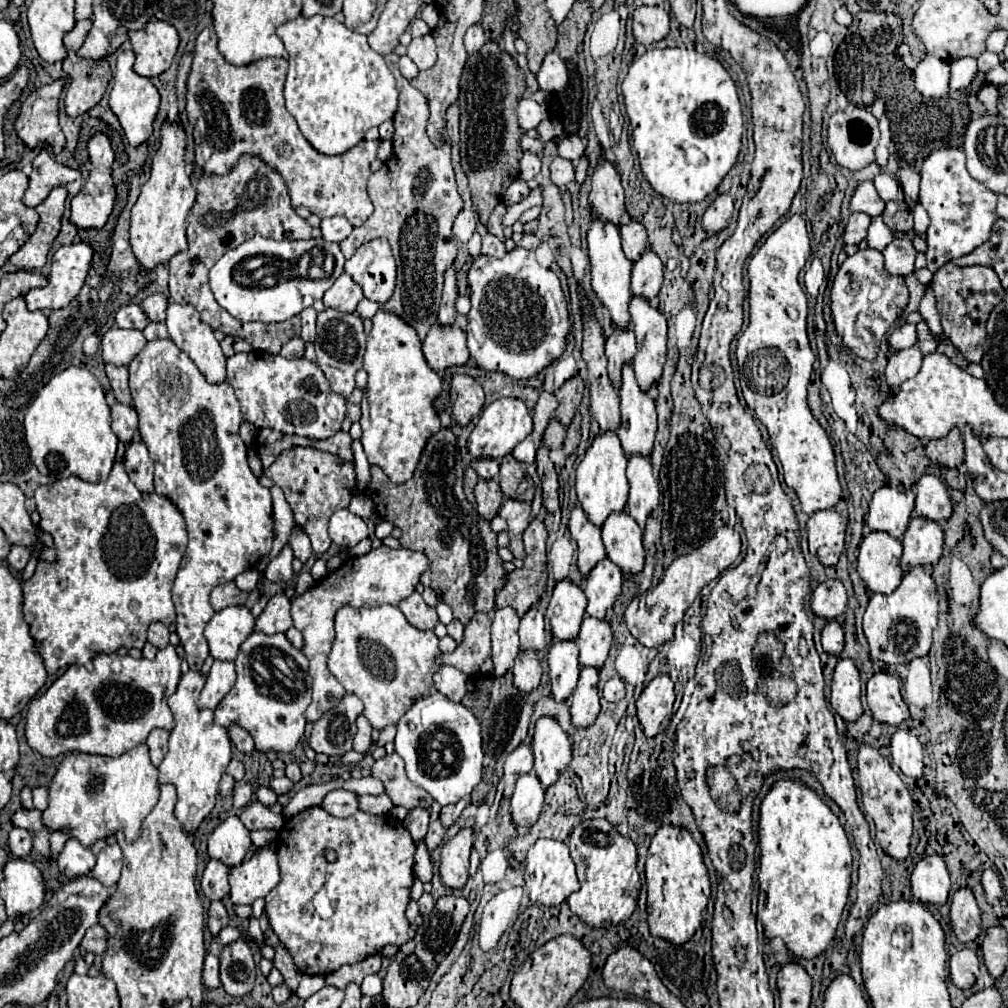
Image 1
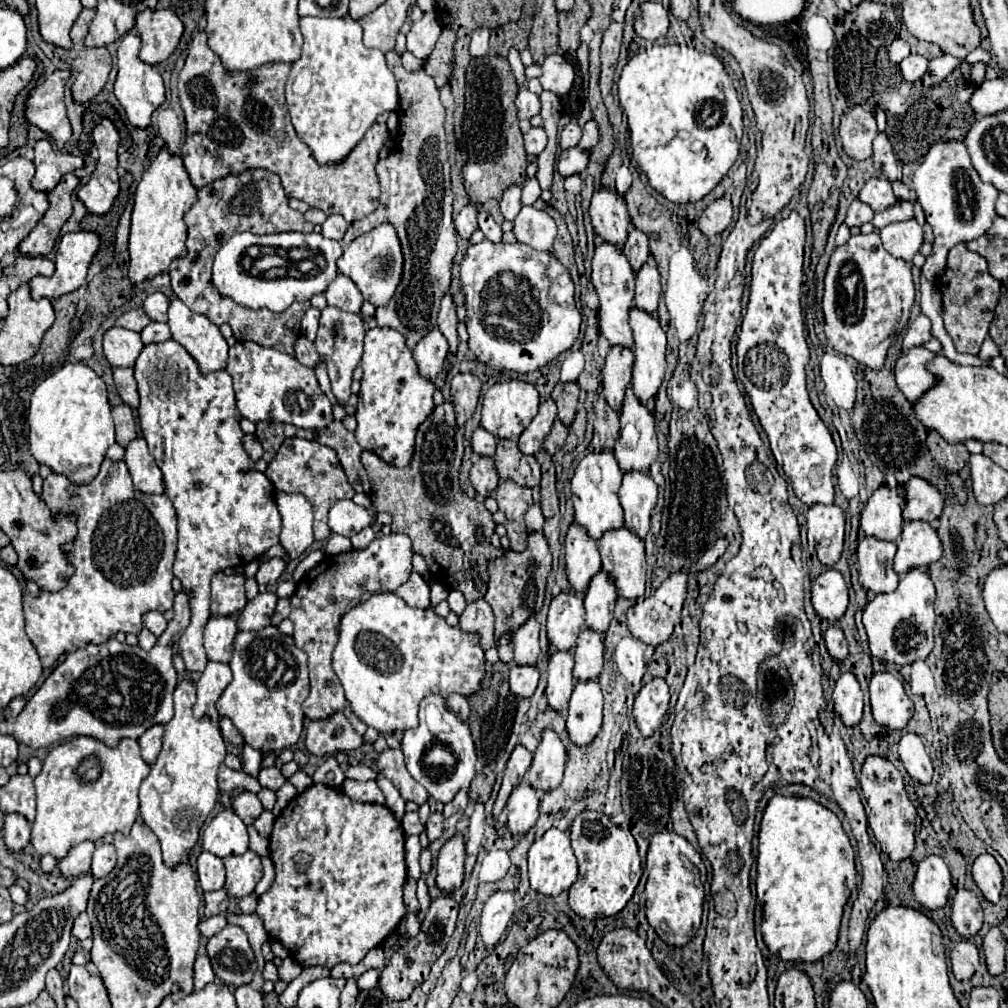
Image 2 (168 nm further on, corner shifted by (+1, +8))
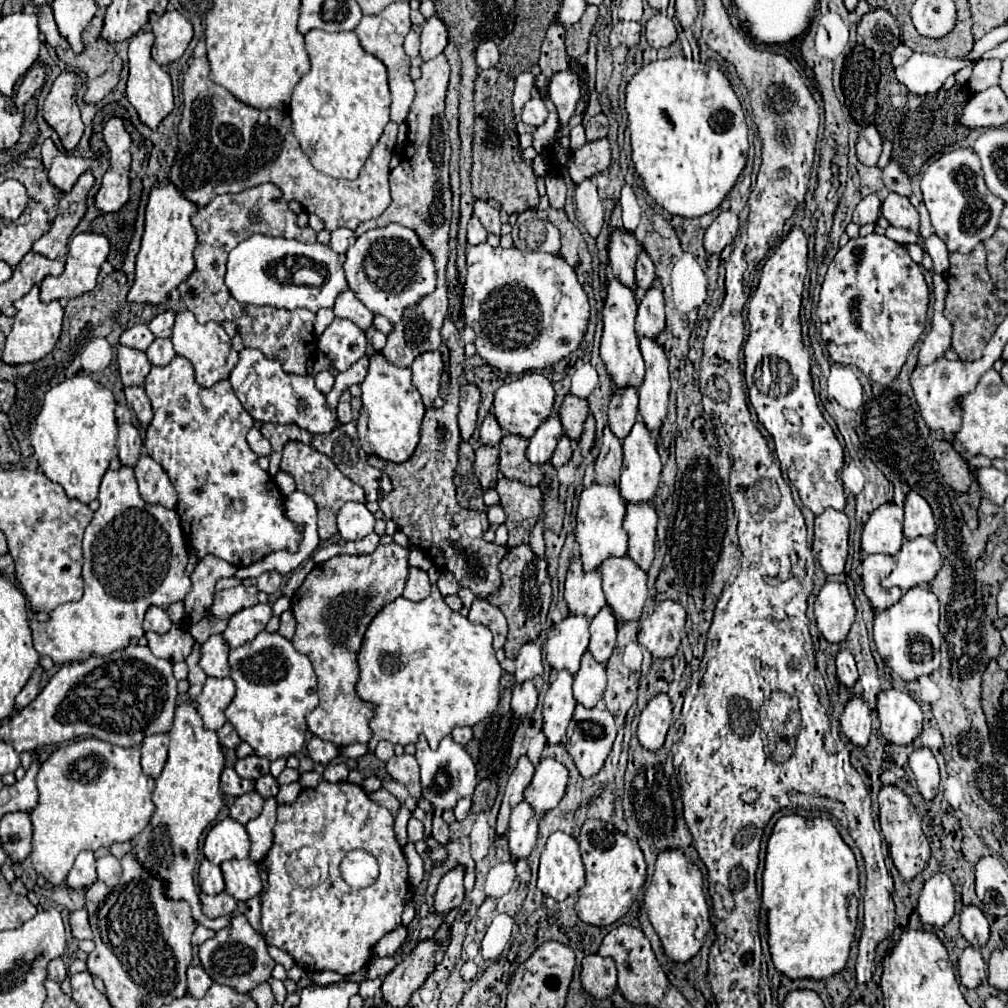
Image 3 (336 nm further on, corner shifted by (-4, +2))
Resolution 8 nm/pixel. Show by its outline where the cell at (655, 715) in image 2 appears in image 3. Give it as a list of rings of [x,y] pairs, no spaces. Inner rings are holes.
[[[667,694],[655,696],[639,716],[639,730],[637,730],[639,744],[649,752],[657,752],[663,746],[665,734],[673,722],[669,696]]]

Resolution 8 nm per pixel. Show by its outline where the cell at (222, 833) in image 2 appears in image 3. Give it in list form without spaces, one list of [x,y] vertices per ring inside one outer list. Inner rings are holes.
[[[225,818],[207,832],[203,854],[209,862],[221,864],[231,858],[247,858],[249,846],[251,842],[245,832],[245,826],[231,818]]]

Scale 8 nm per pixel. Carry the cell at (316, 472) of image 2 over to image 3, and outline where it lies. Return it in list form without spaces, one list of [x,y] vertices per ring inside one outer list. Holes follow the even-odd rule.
[[[287,442],[285,448],[283,448],[283,458],[281,458],[281,470],[283,472],[289,472],[295,482],[297,482],[297,490],[305,492],[307,496],[311,496],[317,504],[317,512],[319,512],[319,522],[317,522],[317,528],[319,528],[319,538],[321,540],[327,540],[331,538],[333,534],[337,534],[337,512],[339,508],[349,502],[349,500],[355,500],[355,502],[365,502],[365,494],[363,494],[363,488],[357,486],[355,482],[351,482],[347,476],[343,476],[337,466],[333,464],[333,460],[321,452],[317,452],[315,448],[303,444],[303,442]]]

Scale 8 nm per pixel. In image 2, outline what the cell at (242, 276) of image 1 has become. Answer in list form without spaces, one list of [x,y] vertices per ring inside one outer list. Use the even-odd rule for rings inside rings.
[[[240,232],[232,236],[216,254],[214,266],[212,266],[212,282],[218,288],[222,296],[232,298],[236,304],[244,308],[268,308],[272,312],[286,310],[294,300],[306,302],[314,294],[322,294],[326,286],[336,278],[338,268],[336,260],[342,256],[342,246],[336,240],[328,240],[322,234],[310,232],[282,232],[282,234],[266,234],[258,236],[252,232]],[[274,248],[310,248],[314,252],[320,252],[326,258],[326,268],[320,268],[320,272],[314,278],[276,278],[274,276]]]

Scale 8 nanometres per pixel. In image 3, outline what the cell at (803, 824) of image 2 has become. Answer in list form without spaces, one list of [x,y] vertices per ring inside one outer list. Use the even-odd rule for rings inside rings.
[[[783,816],[777,820],[765,856],[763,906],[767,908],[769,950],[775,968],[789,978],[825,980],[841,972],[847,964],[857,930],[859,870],[851,848],[843,842],[837,828],[825,818]]]

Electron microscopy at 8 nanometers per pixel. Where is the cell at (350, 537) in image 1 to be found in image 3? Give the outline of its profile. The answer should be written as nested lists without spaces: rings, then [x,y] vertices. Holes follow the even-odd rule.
[[[349,502],[345,504],[337,514],[337,526],[339,534],[345,540],[359,540],[373,532],[375,516],[367,510],[361,502]]]

